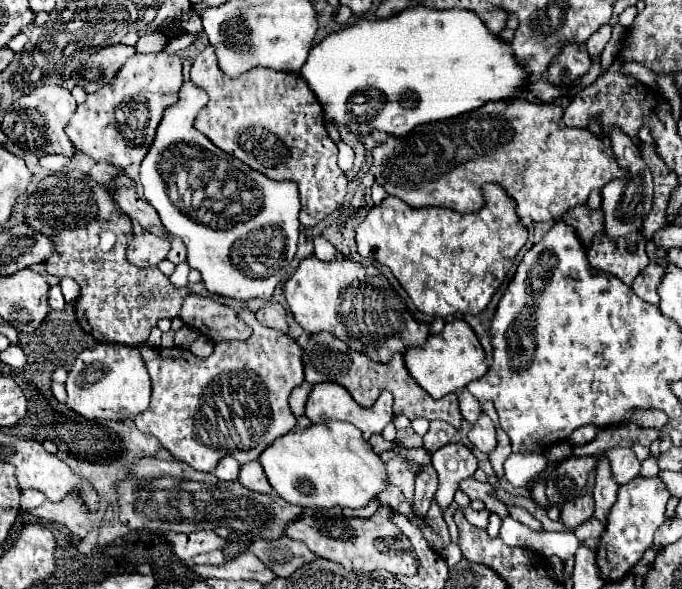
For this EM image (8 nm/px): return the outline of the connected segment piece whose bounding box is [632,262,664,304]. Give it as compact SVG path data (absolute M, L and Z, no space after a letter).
M650 262L650 266L646 270L642 270L632 284L632 290L636 292L636 296L640 296L642 300L646 300L650 304L658 304L660 298L658 298L656 288L658 288L662 274L664 274L664 270L658 268L654 262Z

